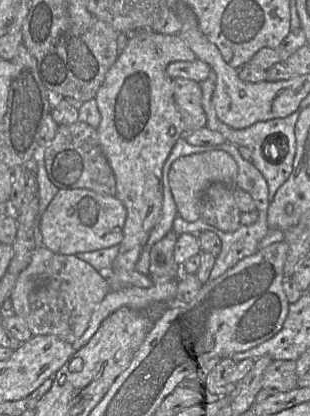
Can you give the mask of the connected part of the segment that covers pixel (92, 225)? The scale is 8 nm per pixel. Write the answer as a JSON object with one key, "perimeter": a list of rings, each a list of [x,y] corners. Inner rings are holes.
{"perimeter":[[[59,189],[40,221],[42,245],[61,255],[76,255],[119,245],[127,211],[115,195],[89,189]]]}

